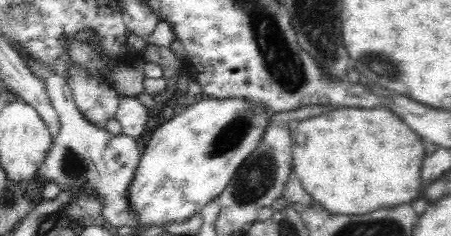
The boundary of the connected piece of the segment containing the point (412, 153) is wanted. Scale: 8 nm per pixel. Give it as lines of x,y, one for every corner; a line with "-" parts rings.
338,107
336,112
331,112
328,115
313,117
311,119
305,119
294,124
291,129
292,135
292,152
293,152
293,173
300,179
303,189
312,197
314,203
320,203
330,214
340,214
344,216
350,216
357,214
362,216
364,214
370,214
378,210
378,208
394,207
402,203
410,203
412,200
423,195
420,194
420,182
421,180
421,167
422,160
424,158
424,148
420,144
420,136
414,134
402,120
400,116
386,110
386,108
375,109
362,109
362,108
346,108
340,110
342,107

